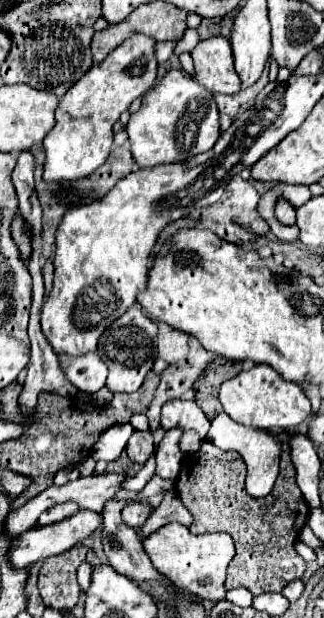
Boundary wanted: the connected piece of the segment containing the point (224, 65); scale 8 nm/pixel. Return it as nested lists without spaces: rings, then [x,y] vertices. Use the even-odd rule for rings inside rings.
[[[216,35],[200,41],[192,51],[194,79],[212,93],[234,95],[240,91],[240,77],[234,71],[230,41]]]

